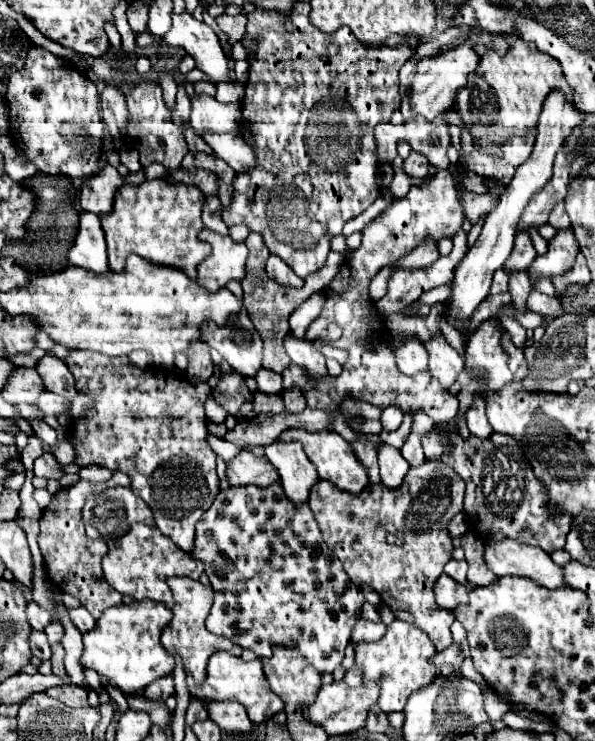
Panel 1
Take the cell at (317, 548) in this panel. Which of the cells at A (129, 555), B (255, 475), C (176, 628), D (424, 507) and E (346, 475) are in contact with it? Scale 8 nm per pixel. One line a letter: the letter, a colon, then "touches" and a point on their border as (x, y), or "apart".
A: touches (199, 560)
B: touches (254, 484)
C: touches (214, 632)
D: touches (330, 548)
E: apart

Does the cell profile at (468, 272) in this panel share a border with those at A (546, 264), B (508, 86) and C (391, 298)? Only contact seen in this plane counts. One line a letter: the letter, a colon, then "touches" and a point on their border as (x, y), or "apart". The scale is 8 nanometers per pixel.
A: apart
B: touches (544, 100)
C: touches (457, 265)

